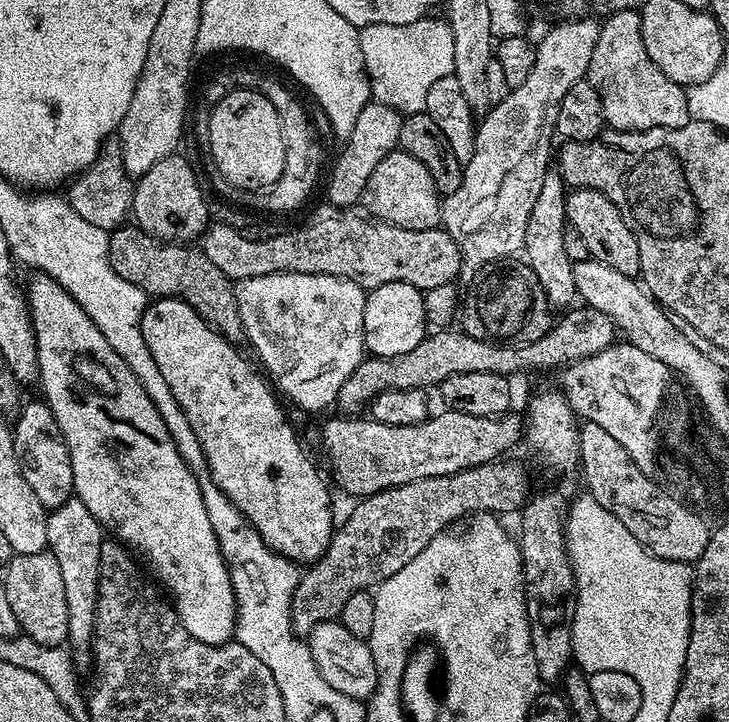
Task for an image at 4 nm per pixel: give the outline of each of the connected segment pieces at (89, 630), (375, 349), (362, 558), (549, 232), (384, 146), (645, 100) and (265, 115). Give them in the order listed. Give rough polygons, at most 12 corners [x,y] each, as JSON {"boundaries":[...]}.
{"boundaries":[[[75,498],[48,512],[77,665],[96,629],[105,529]],[[386,282],[364,298],[369,357],[394,359],[430,328],[423,292]],[[501,458],[363,497],[301,571],[304,638],[462,516],[523,509]],[[545,173],[522,249],[549,305],[578,300],[564,245],[567,197]],[[370,102],[328,172],[327,203],[361,203],[397,151],[401,113]],[[635,8],[603,17],[586,79],[608,128],[688,124]],[[236,87],[209,111],[225,185],[262,186],[284,166],[278,110]]]}

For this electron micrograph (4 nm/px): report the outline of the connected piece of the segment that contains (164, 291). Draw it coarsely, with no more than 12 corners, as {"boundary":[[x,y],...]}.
{"boundary":[[134,224],[108,261],[149,297],[180,299],[230,344],[249,347],[235,281],[192,244]]}

